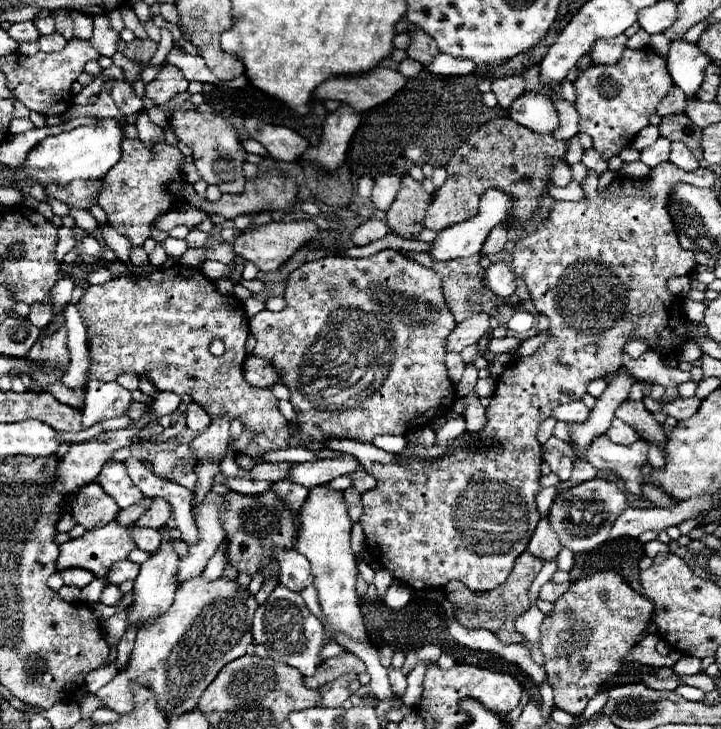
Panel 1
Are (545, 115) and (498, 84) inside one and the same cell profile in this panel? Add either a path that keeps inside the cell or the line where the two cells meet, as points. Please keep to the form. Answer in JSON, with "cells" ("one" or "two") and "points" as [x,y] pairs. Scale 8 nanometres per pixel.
{"cells":"two","points":[[506,112],[509,110],[509,107],[511,107],[511,105],[513,104],[513,101],[515,101],[515,99],[518,99],[524,92],[526,92]]}

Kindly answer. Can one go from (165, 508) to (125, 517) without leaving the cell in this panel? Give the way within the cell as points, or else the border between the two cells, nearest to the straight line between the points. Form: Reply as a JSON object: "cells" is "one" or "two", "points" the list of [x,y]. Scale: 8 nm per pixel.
{"cells":"two","points":[[136,524],[136,522],[141,518],[141,515],[144,515],[145,511],[149,510],[149,507],[152,503],[152,498]]}

